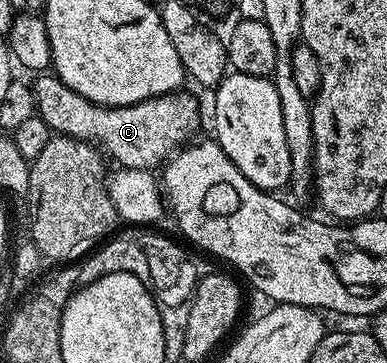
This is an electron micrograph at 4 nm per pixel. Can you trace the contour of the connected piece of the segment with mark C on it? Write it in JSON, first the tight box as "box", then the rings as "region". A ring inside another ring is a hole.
{"box":[33,75,202,170],"region":[[[38,75],[33,80],[37,116],[48,123],[50,130],[64,137],[93,143],[109,160],[111,157],[118,161],[114,163],[123,169],[157,170],[195,136],[193,133],[197,131],[198,120],[202,117],[197,99],[187,91],[150,97],[135,105],[111,107],[93,105],[88,99],[84,99],[84,95],[72,91],[72,87],[68,87],[56,75]]]}

